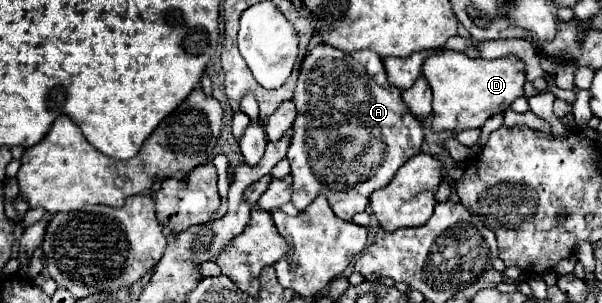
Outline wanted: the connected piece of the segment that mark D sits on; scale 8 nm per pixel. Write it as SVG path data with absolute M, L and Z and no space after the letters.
M444 50L438 54L428 54L422 64L422 76L432 88L432 130L434 132L462 132L466 128L482 128L484 122L498 112L504 112L512 102L524 96L524 64L514 58L494 58L494 60L472 60L466 54Z

